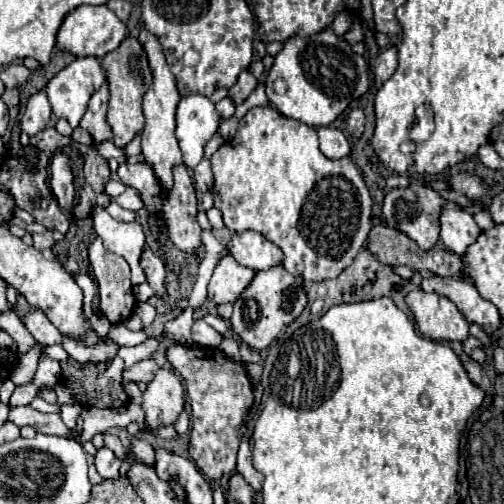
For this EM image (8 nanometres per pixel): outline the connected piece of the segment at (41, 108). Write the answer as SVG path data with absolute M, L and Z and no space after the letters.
M42 90L42 92L30 96L30 100L26 104L26 110L20 118L20 128L28 136L34 136L34 134L38 134L40 130L44 130L48 126L50 116L52 116L52 108L50 108L46 92Z

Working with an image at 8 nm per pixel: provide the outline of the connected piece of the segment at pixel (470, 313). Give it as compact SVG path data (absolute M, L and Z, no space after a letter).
M424 278L422 280L422 290L426 292L436 292L450 302L456 304L460 314L468 322L476 322L486 334L496 332L502 326L502 318L496 310L496 306L488 300L484 300L476 286L466 280L466 278Z

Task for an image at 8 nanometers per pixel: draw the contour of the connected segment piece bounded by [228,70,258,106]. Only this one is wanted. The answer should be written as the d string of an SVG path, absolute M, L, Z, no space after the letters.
M242 70L238 76L238 82L232 86L232 90L228 90L228 98L238 106L242 104L258 86L258 80L252 76L250 70Z

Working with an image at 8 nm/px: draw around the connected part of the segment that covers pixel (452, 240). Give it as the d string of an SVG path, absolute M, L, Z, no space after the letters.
M446 202L440 212L440 238L448 250L462 256L466 248L478 238L480 228L474 222L474 216L456 206L454 202Z

